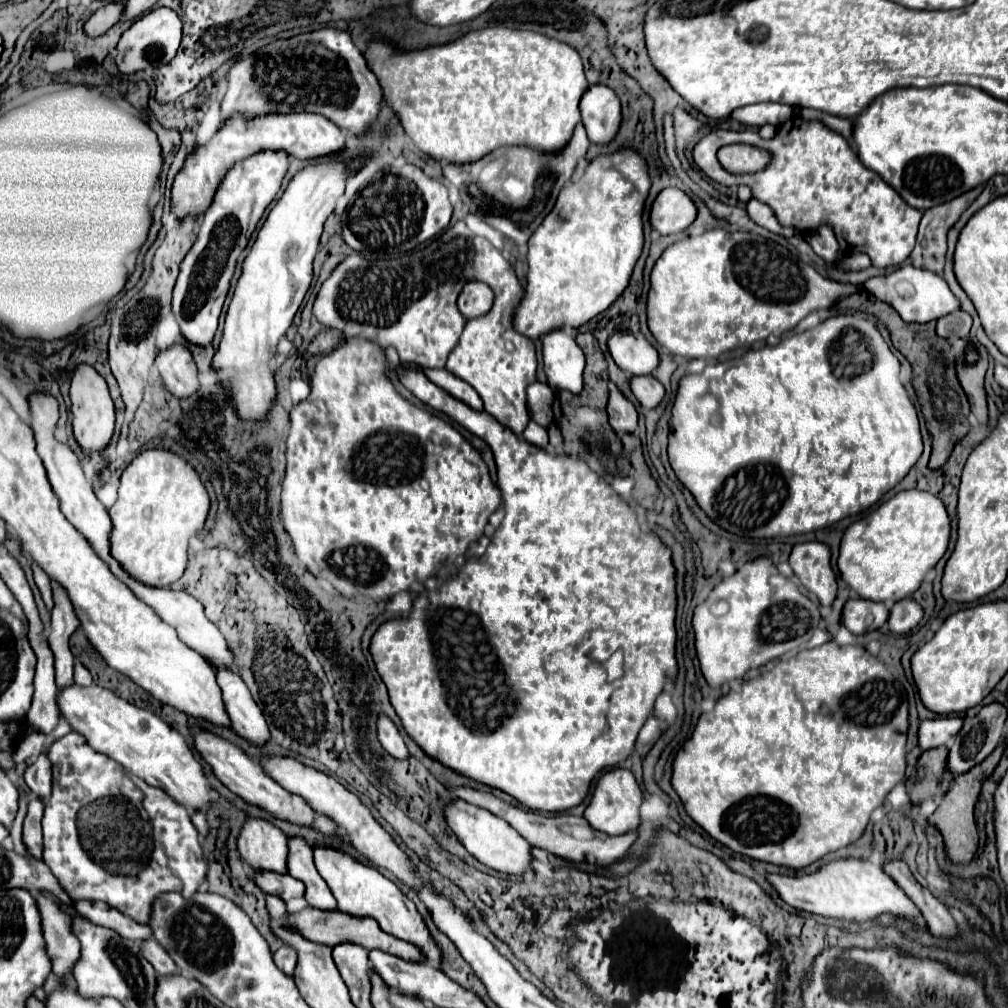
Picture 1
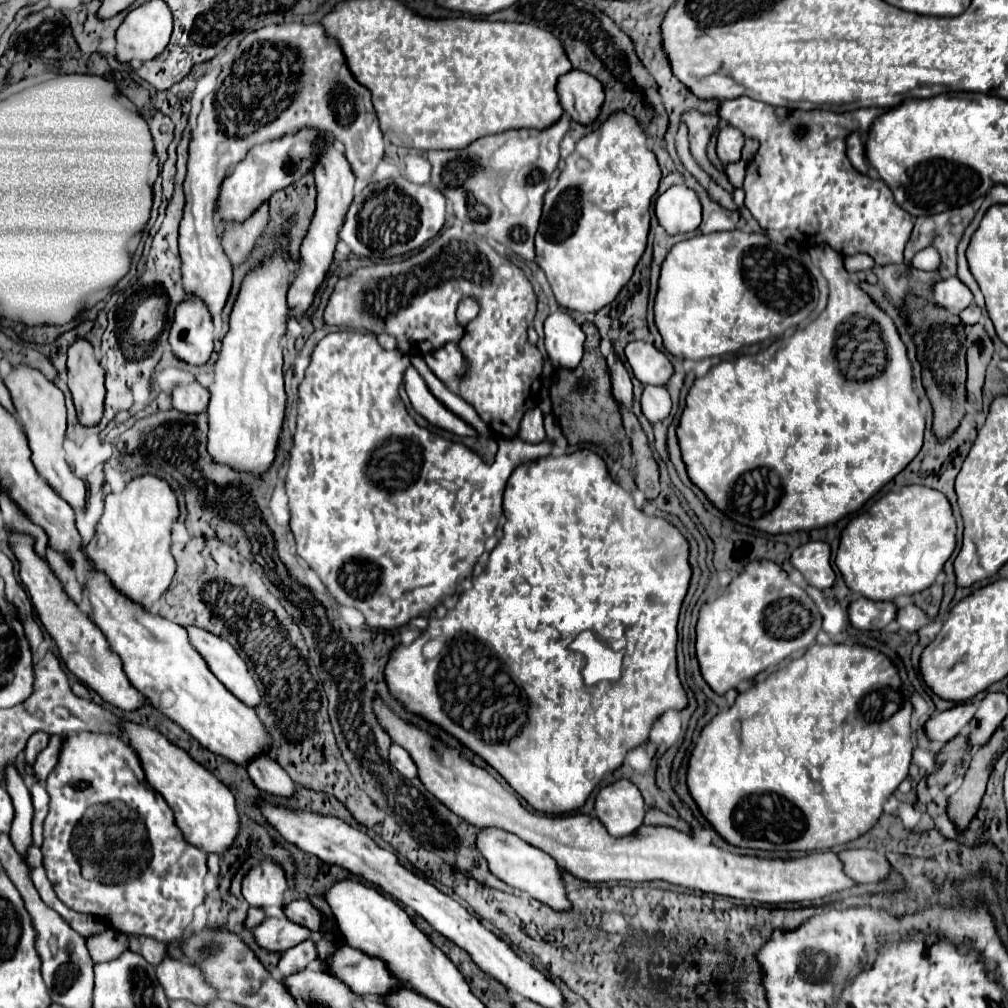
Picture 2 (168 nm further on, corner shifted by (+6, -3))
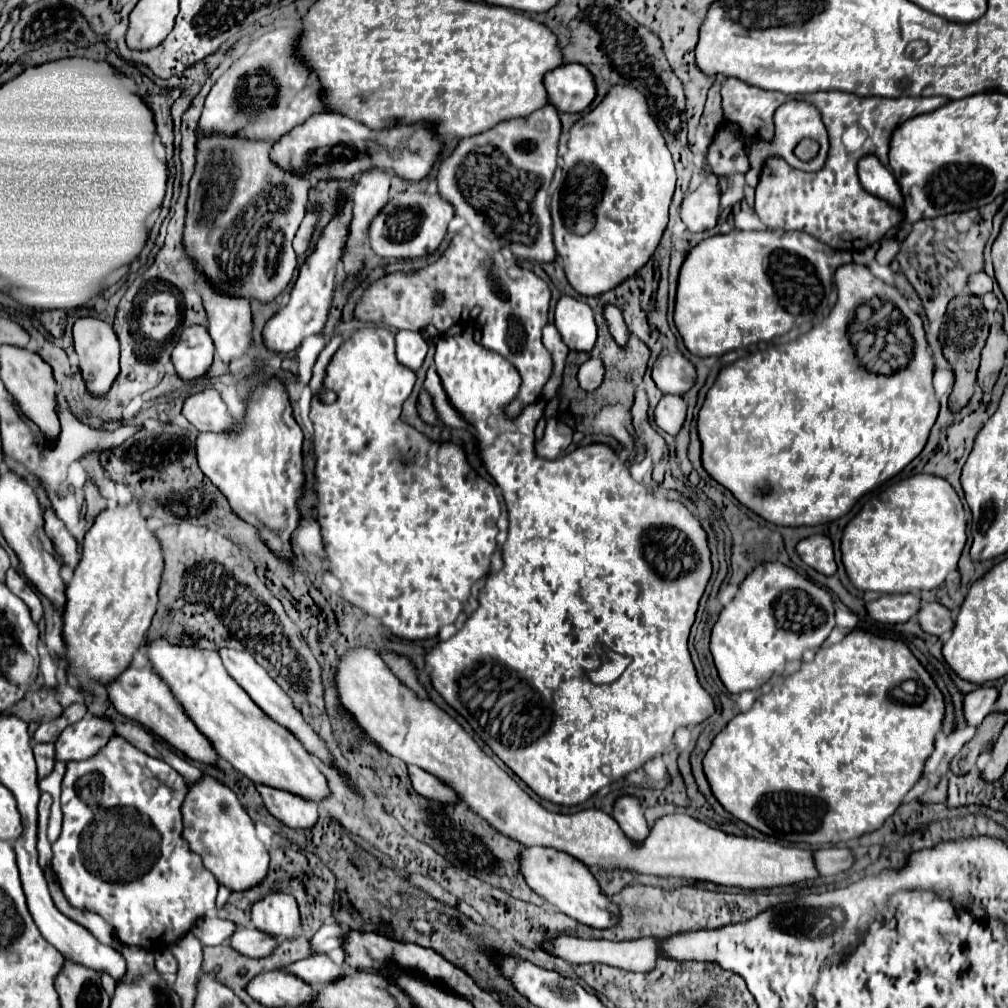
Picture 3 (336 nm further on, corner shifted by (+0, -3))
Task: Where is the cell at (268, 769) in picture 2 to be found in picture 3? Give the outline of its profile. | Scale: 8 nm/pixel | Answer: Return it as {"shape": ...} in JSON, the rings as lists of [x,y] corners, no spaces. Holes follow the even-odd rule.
{"shape":[[[262,784],[258,786],[258,792],[264,800],[266,810],[276,820],[286,824],[288,828],[294,828],[294,830],[314,828],[314,824],[318,820],[318,804],[316,802],[308,802],[290,792],[268,788]]]}

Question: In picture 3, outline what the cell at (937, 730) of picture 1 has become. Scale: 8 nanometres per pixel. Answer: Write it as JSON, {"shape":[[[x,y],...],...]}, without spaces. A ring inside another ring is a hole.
{"shape":[[[980,686],[978,690],[970,692],[964,698],[964,714],[966,714],[968,724],[978,726],[986,714],[994,712],[996,700],[998,700],[998,688]]]}

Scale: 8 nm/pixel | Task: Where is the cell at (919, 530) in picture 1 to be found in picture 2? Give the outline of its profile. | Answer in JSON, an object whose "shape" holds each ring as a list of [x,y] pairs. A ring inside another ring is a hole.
{"shape":[[[904,486],[896,492],[888,492],[876,500],[860,516],[852,518],[840,536],[840,548],[836,554],[836,566],[844,576],[846,586],[852,592],[862,594],[868,600],[890,602],[896,596],[912,596],[934,584],[936,576],[942,572],[944,562],[956,548],[956,520],[948,498],[926,486]]]}

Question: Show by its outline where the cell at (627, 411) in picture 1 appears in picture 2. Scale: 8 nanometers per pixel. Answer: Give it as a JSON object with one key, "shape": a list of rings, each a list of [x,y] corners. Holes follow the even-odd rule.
{"shape":[[[608,352],[608,354],[606,354],[606,362],[608,362],[610,380],[612,380],[614,400],[616,400],[620,406],[630,408],[630,406],[632,406],[632,382],[630,382],[630,374],[628,374],[626,366],[614,356],[614,352]]]}

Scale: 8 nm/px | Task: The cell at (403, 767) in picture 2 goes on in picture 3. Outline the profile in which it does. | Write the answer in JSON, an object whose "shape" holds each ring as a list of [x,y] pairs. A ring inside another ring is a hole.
{"shape":[[[408,766],[410,772],[410,780],[416,792],[420,792],[424,798],[434,800],[434,802],[444,802],[444,804],[456,804],[462,802],[460,796],[456,794],[456,790],[450,790],[450,786],[446,782],[442,782],[440,778],[436,778],[430,772],[424,772],[418,766]]]}

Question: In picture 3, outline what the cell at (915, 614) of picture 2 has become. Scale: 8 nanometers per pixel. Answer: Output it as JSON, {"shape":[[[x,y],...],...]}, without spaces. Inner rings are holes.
{"shape":[[[938,602],[924,604],[922,610],[918,612],[918,622],[920,622],[924,632],[934,634],[934,636],[940,636],[940,634],[948,632],[954,626],[952,612],[946,606],[938,604]]]}

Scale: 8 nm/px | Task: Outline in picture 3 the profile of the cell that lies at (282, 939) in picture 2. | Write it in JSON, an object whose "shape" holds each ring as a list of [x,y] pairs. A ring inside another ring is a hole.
{"shape":[[[240,928],[228,938],[228,946],[250,958],[264,958],[274,950],[276,940],[254,928]]]}

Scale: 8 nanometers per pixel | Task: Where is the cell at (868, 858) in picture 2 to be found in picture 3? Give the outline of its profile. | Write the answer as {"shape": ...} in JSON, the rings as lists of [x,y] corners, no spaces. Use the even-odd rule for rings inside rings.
{"shape":[[[820,848],[814,850],[814,862],[820,876],[836,876],[852,866],[852,852],[848,848]]]}

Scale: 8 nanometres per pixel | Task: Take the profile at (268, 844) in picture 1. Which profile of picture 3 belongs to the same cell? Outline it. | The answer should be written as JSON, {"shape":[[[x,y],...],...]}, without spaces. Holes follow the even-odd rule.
{"shape":[[[268,894],[252,906],[252,922],[272,938],[292,940],[300,928],[298,904],[288,894]]]}

